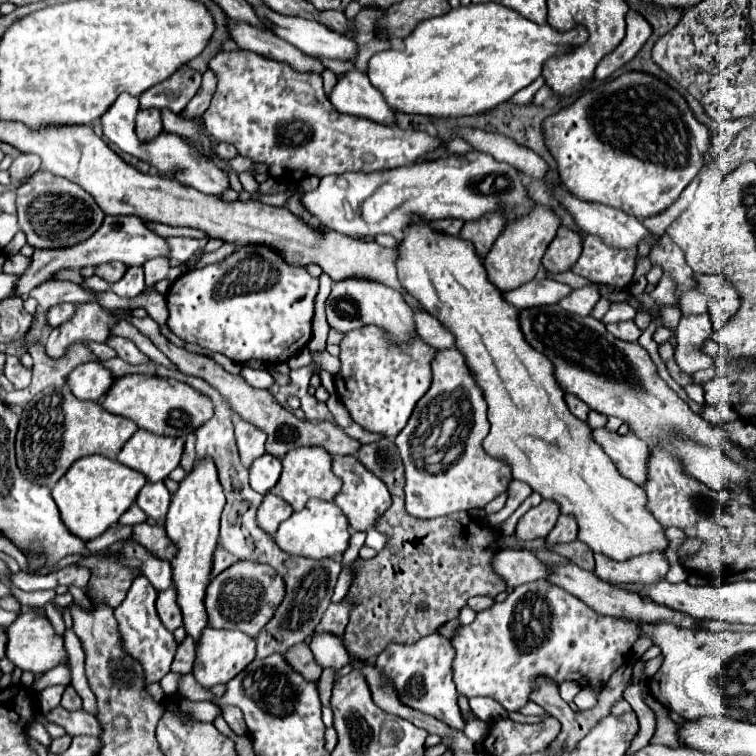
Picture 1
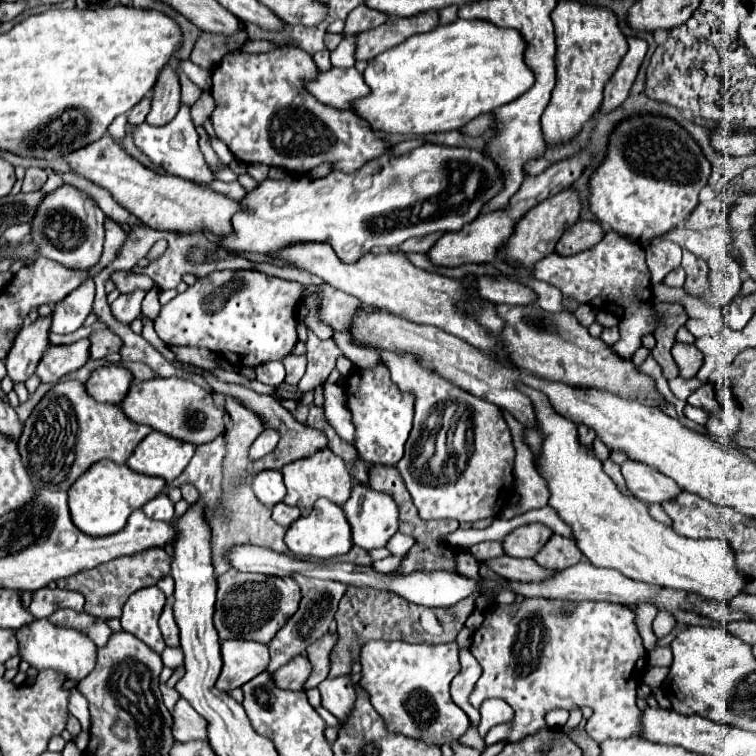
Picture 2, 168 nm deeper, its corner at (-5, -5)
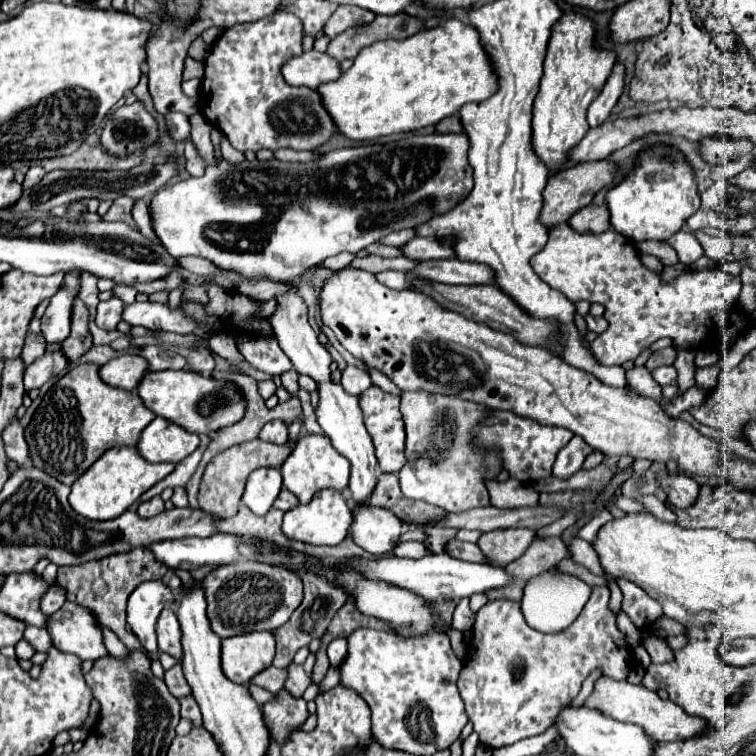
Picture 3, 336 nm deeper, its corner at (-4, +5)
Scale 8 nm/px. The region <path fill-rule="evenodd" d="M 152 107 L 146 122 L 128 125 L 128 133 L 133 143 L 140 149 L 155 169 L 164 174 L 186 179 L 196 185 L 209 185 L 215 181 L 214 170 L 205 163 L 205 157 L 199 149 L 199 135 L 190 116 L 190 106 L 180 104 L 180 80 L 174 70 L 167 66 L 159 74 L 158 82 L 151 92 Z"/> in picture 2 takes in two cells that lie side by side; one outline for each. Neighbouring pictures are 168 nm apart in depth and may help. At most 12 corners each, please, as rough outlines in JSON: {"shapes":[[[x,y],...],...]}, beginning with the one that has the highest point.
{"shapes":[[[162,69],[146,122],[167,125],[180,109],[180,80]],[[190,106],[161,127],[128,125],[155,169],[196,185],[215,181]]]}

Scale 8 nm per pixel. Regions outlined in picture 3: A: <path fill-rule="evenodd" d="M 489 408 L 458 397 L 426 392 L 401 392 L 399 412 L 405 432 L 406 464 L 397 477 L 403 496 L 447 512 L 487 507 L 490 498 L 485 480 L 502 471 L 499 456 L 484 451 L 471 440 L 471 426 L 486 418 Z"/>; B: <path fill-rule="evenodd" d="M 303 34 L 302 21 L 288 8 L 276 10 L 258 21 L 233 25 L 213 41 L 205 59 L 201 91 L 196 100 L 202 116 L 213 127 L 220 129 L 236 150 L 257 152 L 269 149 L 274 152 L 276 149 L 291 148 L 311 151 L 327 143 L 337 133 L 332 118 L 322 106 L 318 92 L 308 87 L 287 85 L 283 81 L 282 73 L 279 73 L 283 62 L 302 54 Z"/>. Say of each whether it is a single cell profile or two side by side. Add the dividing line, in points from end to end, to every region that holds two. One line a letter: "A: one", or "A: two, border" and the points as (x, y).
A: one
B: one

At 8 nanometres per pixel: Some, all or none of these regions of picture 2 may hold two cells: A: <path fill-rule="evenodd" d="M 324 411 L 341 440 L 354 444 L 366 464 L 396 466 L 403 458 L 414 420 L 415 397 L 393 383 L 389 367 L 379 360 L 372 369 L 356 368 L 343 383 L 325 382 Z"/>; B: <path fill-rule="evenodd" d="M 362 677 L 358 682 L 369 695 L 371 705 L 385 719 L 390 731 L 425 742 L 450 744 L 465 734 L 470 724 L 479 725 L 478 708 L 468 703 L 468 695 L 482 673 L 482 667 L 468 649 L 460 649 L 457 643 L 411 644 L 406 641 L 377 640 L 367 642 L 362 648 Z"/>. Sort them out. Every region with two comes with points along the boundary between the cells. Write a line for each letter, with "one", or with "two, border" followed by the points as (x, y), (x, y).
A: two, border (341, 383), (347, 408), (355, 429), (354, 443)
B: two, border (460, 649), (460, 668), (449, 683), (449, 694), (470, 723)

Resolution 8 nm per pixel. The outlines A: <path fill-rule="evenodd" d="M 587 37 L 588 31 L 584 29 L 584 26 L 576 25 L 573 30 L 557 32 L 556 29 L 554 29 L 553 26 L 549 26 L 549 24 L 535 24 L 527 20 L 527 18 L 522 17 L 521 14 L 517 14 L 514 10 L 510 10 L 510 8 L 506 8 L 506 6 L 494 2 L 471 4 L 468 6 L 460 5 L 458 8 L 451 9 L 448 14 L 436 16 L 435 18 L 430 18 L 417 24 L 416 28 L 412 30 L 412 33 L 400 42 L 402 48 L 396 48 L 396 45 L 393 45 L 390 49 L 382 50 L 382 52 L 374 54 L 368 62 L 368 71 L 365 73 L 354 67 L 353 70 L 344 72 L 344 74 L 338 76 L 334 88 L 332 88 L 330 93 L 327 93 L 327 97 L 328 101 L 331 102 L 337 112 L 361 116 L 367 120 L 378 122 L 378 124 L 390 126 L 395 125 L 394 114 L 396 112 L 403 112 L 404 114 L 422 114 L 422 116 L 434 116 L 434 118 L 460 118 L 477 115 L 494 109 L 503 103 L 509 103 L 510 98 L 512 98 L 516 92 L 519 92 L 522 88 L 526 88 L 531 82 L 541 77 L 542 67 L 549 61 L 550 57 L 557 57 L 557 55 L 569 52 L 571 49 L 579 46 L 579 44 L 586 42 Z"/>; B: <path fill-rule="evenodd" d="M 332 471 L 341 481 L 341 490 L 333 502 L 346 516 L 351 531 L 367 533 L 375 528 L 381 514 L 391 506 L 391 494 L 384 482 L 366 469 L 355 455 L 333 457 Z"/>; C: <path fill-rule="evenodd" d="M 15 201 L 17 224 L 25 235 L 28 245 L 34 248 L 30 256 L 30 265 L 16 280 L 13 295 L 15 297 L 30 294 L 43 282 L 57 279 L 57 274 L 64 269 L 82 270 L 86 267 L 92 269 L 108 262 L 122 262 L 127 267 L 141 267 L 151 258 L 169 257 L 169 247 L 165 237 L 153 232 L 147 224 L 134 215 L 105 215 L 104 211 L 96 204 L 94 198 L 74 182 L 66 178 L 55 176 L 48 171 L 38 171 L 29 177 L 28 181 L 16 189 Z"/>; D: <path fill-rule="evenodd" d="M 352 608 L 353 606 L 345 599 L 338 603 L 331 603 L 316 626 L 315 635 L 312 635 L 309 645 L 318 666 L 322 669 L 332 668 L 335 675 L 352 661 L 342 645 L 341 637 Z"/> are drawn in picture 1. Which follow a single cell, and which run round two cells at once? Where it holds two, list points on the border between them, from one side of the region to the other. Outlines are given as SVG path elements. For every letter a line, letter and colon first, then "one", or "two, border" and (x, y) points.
A: two, border (366, 73), (370, 83), (383, 96), (394, 113)
B: one
C: two, border (105, 215), (95, 232), (75, 245), (35, 249)
D: two, border (315, 633), (327, 631), (340, 637)

